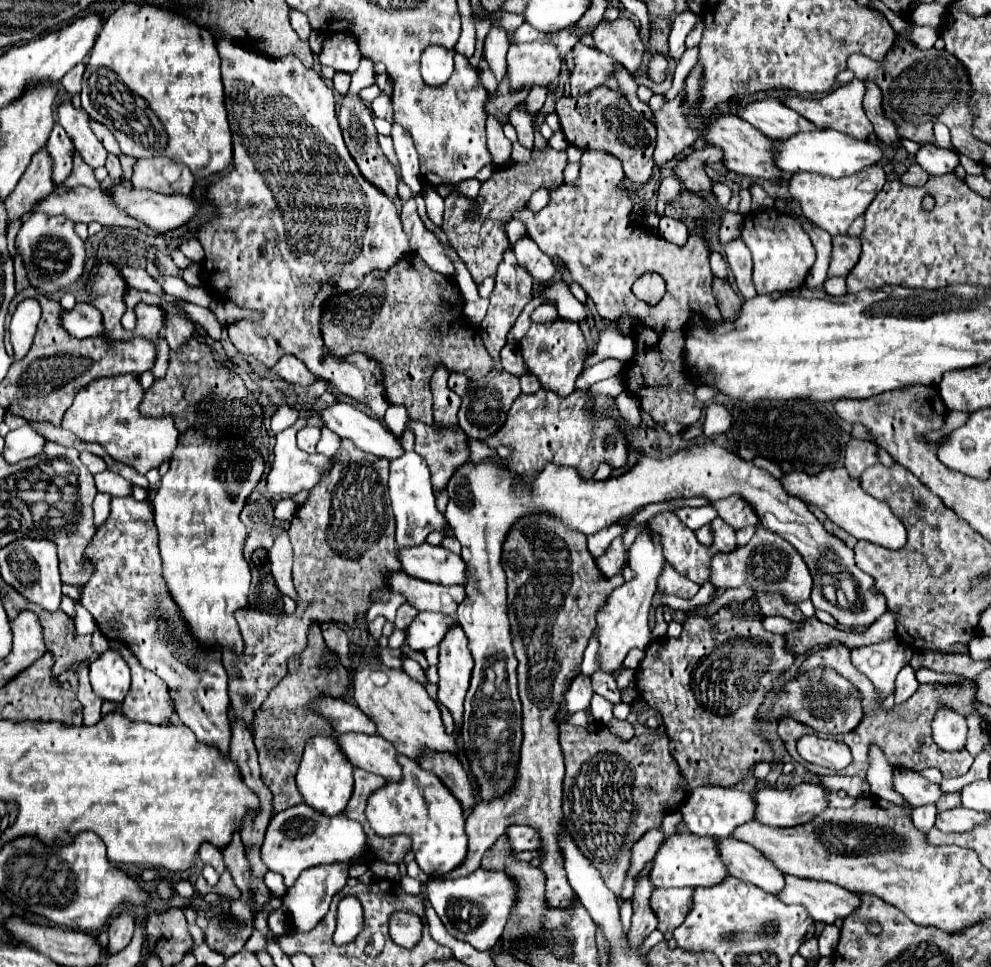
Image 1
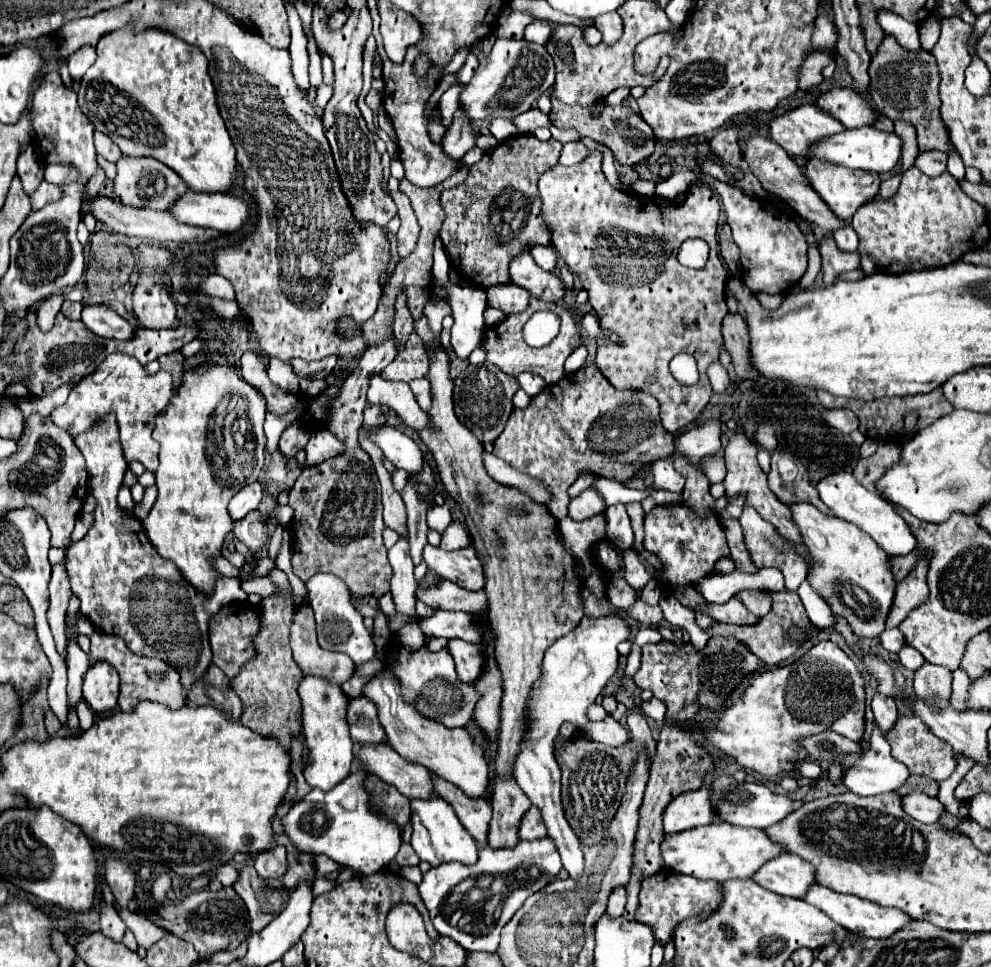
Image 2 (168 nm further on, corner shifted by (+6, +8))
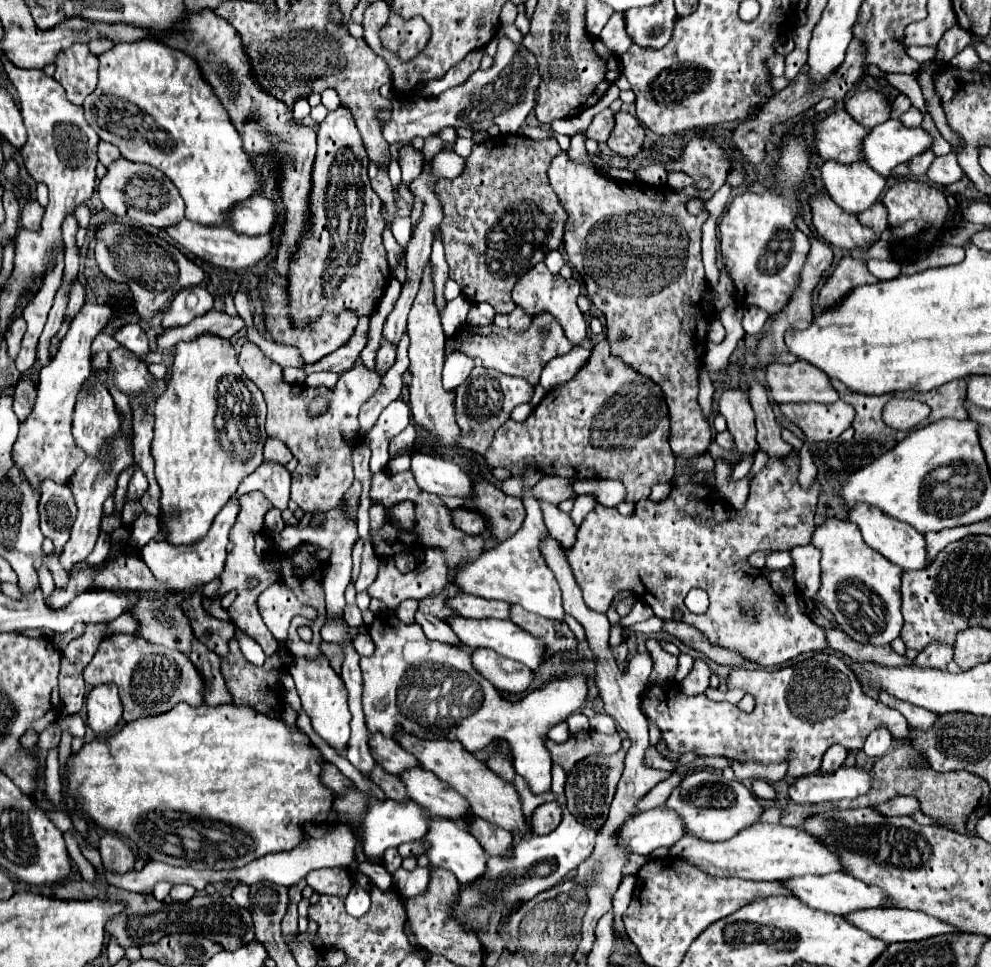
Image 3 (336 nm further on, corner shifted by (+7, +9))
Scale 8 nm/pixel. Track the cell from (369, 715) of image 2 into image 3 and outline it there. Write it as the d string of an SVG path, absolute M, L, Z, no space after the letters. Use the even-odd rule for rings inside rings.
M372 734L370 748L372 748L376 764L380 764L392 776L400 776L402 772L420 766L414 754L406 752L396 740L382 738L380 734Z

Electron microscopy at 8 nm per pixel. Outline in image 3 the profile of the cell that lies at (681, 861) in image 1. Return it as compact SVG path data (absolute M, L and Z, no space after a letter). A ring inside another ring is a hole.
M756 824L744 828L726 842L698 842L688 834L670 848L670 856L694 862L702 872L714 876L738 876L746 880L790 880L806 874L846 872L840 858L816 836L802 828L788 828L782 824Z

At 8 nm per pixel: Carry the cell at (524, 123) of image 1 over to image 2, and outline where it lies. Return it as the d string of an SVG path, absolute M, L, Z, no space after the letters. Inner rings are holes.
M493 121L489 129L491 129L491 135L495 135L499 141L507 141L509 137L517 135L517 127L513 121Z

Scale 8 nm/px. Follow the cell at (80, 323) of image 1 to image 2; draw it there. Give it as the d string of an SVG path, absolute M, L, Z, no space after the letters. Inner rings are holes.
M85 305L81 321L89 331L99 337L129 339L133 335L133 325L107 305Z

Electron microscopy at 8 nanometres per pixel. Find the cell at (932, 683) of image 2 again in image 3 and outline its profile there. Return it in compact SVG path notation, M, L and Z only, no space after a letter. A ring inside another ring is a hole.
M932 642L922 648L914 660L914 666L922 668L940 668L946 670L946 664L952 660L952 646L942 642Z

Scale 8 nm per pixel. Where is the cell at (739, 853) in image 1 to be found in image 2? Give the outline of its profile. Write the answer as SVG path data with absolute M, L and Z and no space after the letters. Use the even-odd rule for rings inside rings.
M783 853L765 861L753 875L753 881L777 895L803 899L807 887L815 883L815 869L797 855Z

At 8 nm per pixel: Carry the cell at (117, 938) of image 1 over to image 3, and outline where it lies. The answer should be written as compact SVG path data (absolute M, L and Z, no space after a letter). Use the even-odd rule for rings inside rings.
M112 832L100 838L100 854L102 854L104 866L114 872L128 872L134 868L132 850Z

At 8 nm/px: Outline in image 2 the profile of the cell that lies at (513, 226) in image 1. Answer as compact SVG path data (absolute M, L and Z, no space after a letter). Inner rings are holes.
M531 245L529 253L537 261L537 265L543 267L545 271L555 269L555 265L557 265L557 253L555 253L555 249L551 245L547 245L547 247L543 247L543 245Z

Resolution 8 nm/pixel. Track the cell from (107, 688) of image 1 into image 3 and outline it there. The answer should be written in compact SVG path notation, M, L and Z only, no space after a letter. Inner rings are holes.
M98 686L86 698L86 724L96 736L114 730L122 718L122 704L116 686Z

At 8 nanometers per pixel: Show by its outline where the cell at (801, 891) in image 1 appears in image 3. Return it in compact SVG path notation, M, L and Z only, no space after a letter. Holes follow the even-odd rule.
M864 910L846 920L884 942L918 942L940 934L956 934L958 928L916 910Z

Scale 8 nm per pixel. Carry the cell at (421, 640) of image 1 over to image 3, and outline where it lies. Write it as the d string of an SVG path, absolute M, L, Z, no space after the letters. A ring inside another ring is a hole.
M454 616L450 618L450 628L458 634L458 638L462 638L462 642L470 648L490 648L498 654L502 654L504 658L516 660L526 664L530 670L538 672L542 666L542 658L546 654L546 646L542 644L542 640L538 640L536 636L528 634L526 630L522 630L520 626L516 626L514 622L498 622L498 620L470 620L470 618L462 618L462 616Z

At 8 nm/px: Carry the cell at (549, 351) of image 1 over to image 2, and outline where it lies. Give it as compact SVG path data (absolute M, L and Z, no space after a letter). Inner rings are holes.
M531 297L529 299L529 305L527 305L527 309L523 313L511 315L507 321L503 321L503 323L499 323L495 327L487 327L485 339L483 339L483 347L487 349L487 361L495 363L501 371L505 371L509 375L517 375L521 371L529 371L529 373L535 373L535 375L539 375L541 379L544 379L546 385L553 385L559 383L565 377L565 369L563 369L565 359L579 345L579 341L581 339L579 339L579 331L575 327L575 321L573 321L571 313L565 307L561 307L557 303L541 301L541 299L537 301L535 297ZM541 309L547 309L547 311L557 313L559 319L561 319L561 329L559 329L559 335L549 345L545 345L541 349L533 349L523 339L523 325L525 325L525 321L529 321L529 317L535 311L541 311Z

